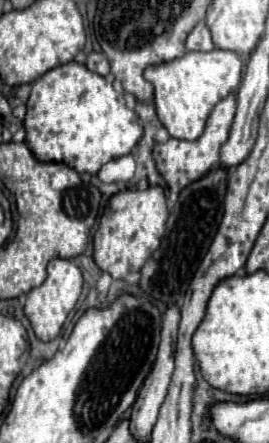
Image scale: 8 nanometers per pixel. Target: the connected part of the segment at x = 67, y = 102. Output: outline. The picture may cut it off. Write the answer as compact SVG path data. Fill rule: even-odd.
M77 62L61 64L49 70L47 74L43 74L33 84L31 96L27 100L27 116L23 126L27 130L27 144L39 160L65 162L77 172L87 172L87 174L97 174L105 162L129 154L143 136L143 126L139 124L135 110L127 106L125 98L119 92L115 92L111 82L107 82L107 78L95 72L89 72L83 64Z

